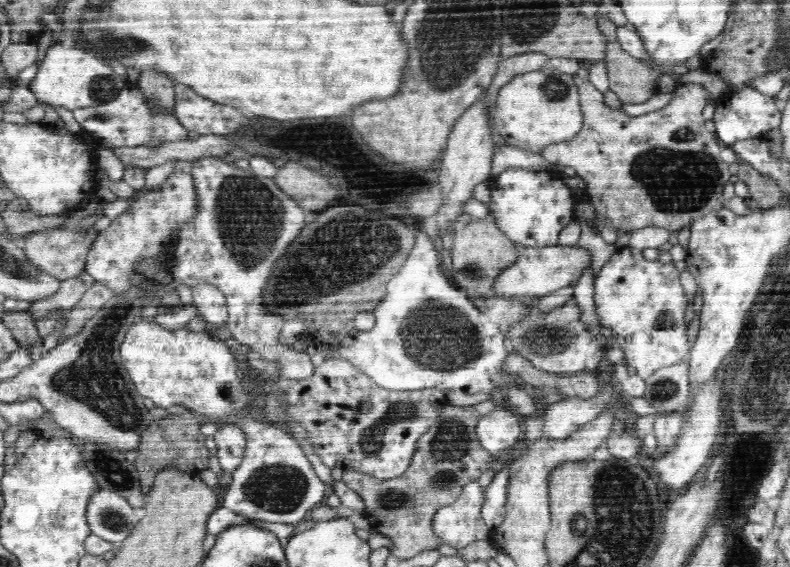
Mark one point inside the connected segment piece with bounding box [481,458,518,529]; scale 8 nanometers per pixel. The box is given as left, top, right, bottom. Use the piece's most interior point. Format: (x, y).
(492, 510)

